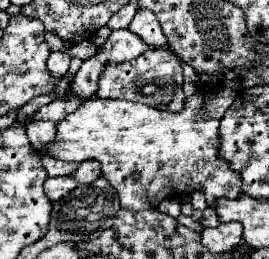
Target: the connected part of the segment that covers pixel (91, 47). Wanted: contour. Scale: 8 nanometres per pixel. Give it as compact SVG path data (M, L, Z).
M88 39L88 41L82 41L80 45L72 45L72 47L68 49L68 55L70 55L70 57L78 57L78 59L86 61L86 59L94 57L94 55L96 55L96 51L98 51L96 43Z

